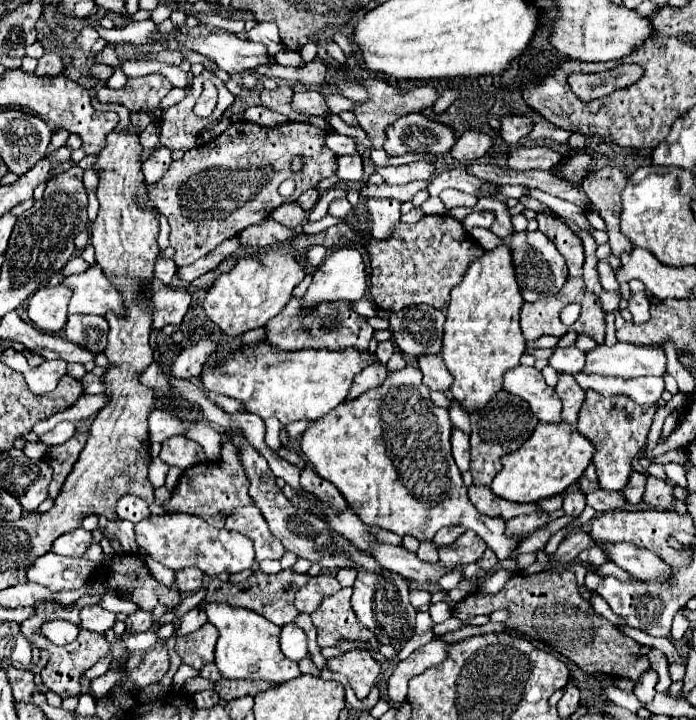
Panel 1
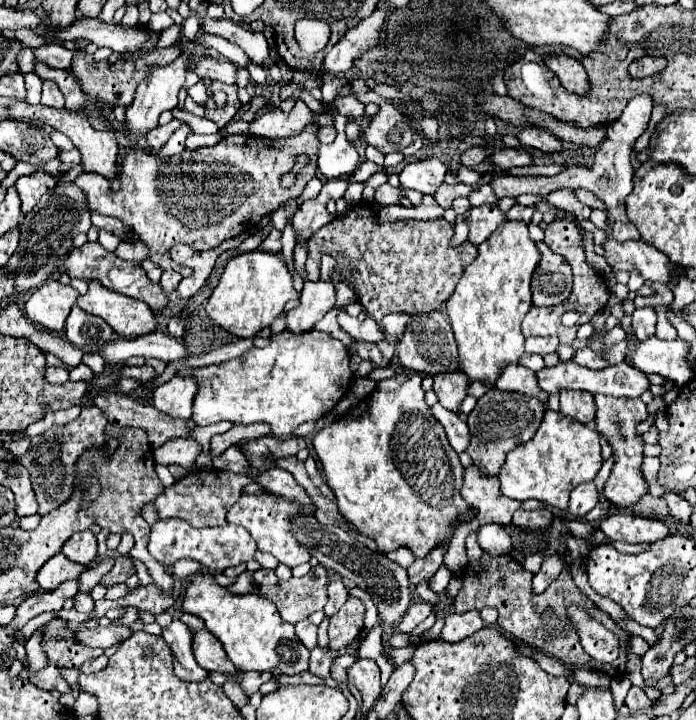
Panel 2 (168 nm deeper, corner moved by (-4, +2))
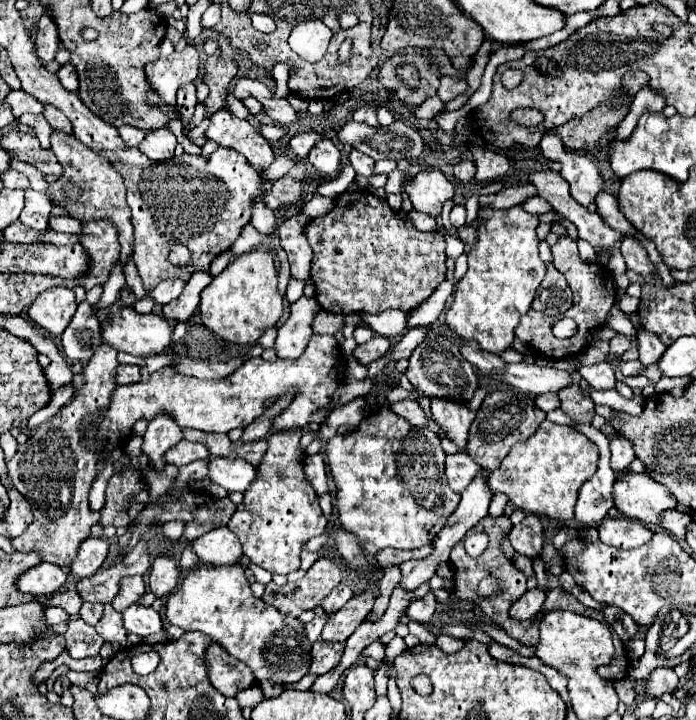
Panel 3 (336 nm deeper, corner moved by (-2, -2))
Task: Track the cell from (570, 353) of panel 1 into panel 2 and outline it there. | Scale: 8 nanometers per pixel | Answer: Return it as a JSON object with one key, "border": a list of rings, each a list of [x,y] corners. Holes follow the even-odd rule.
{"border":[[[580,349],[576,355],[574,355],[574,361],[578,363],[578,365],[582,365],[582,367],[588,367],[588,369],[604,369],[604,367],[608,367],[610,363],[602,357],[602,355],[598,355],[596,351],[592,351],[592,349]]]}

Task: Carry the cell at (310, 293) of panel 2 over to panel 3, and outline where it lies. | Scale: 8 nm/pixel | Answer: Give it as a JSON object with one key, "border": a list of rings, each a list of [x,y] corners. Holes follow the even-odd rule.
{"border":[[[300,297],[290,305],[290,317],[278,329],[276,337],[276,353],[282,359],[296,359],[306,349],[312,339],[312,321],[320,311],[318,301],[314,297]]]}

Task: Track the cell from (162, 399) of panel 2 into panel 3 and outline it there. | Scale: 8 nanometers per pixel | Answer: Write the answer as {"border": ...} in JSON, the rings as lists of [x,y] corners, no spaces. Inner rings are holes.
{"border":[[[156,415],[144,435],[142,451],[150,457],[154,469],[162,469],[166,465],[164,451],[182,441],[182,429],[170,419],[170,415]]]}

